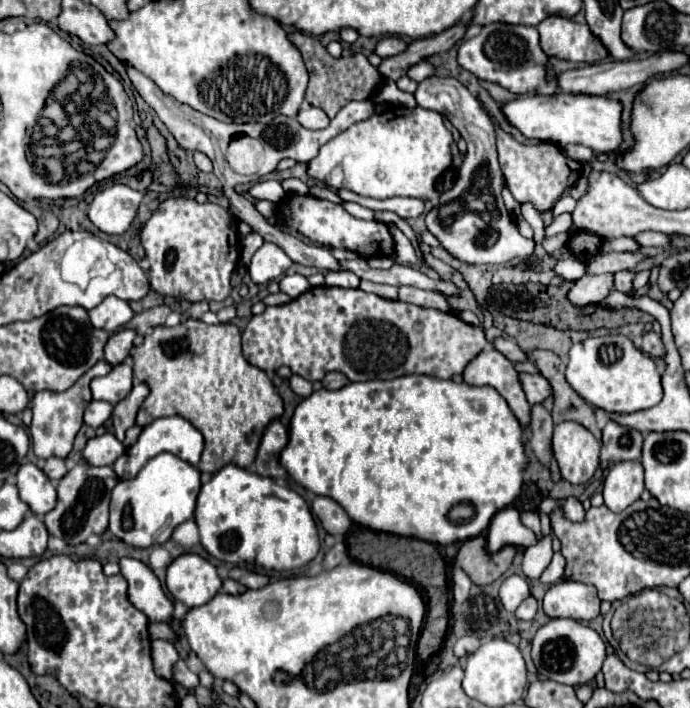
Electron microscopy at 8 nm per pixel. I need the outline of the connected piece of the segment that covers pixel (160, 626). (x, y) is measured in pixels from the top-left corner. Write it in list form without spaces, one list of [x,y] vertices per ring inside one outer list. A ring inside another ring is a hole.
[[[151,622],[149,624],[149,634],[151,634],[151,640],[157,640],[157,638],[163,638],[163,640],[175,640],[177,634],[171,630],[169,624],[165,622]]]

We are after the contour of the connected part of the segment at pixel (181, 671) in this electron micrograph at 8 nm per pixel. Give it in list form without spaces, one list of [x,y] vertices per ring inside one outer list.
[[[179,660],[179,662],[175,664],[173,678],[175,678],[183,688],[187,688],[187,690],[193,690],[195,686],[199,686],[199,676],[193,674],[193,672],[187,668],[185,660]]]

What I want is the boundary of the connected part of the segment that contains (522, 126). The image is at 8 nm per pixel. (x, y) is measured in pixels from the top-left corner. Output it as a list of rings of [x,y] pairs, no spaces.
[[[555,92],[549,96],[523,96],[501,104],[501,110],[511,126],[515,126],[525,138],[535,138],[541,142],[557,144],[559,148],[565,148],[567,144],[583,144],[589,146],[595,152],[609,152],[617,148],[621,142],[621,104],[617,100],[609,100],[607,96],[583,96],[583,94],[565,94]]]

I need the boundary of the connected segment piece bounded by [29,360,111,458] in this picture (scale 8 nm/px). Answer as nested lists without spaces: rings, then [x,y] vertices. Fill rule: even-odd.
[[[99,360],[93,368],[89,368],[69,390],[65,392],[51,392],[51,390],[41,390],[33,396],[31,408],[33,408],[33,422],[31,422],[31,444],[33,452],[37,458],[67,458],[67,454],[73,448],[73,438],[79,432],[83,424],[83,412],[91,402],[91,390],[89,382],[97,376],[105,376],[111,370],[111,364],[105,360]]]

